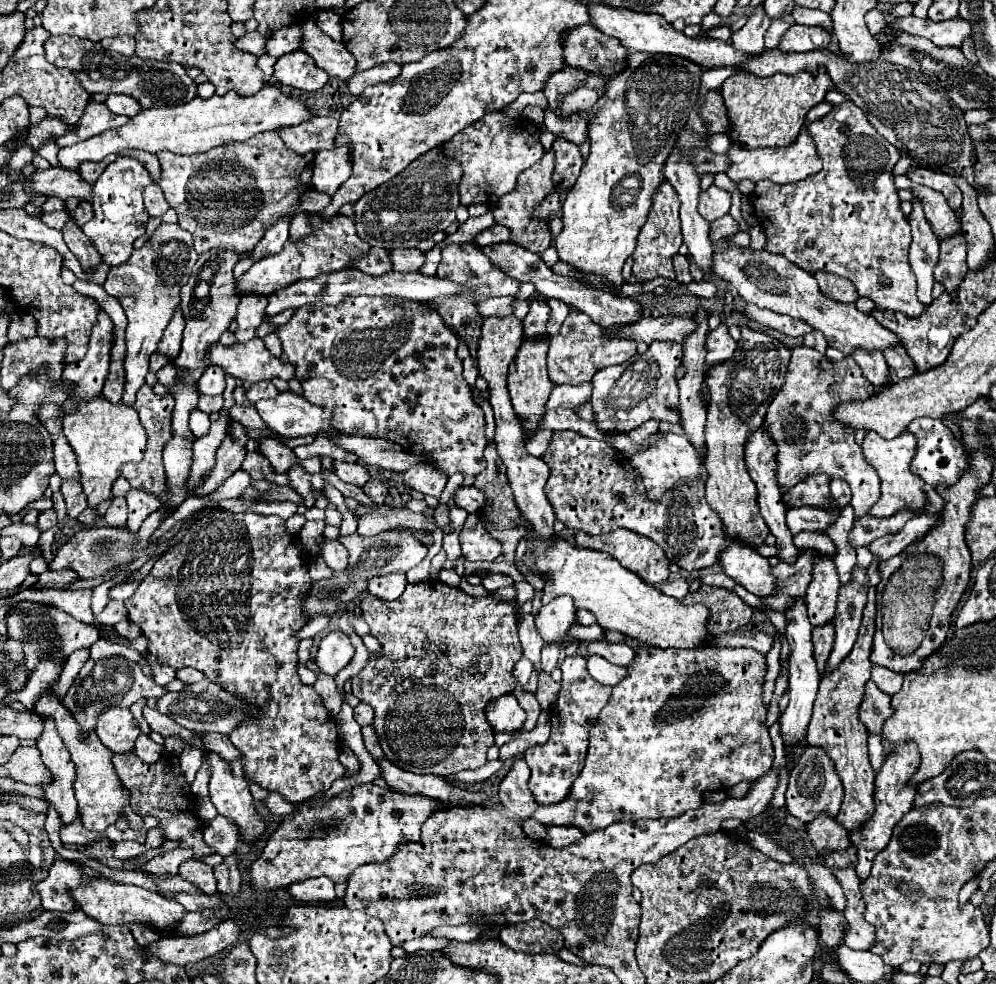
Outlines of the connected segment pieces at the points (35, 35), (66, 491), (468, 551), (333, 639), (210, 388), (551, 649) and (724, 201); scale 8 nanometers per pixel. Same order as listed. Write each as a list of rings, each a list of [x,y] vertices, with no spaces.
[[[33,27],[25,33],[25,39],[23,43],[17,47],[17,51],[13,53],[11,61],[21,61],[21,59],[27,59],[27,57],[33,57],[33,55],[45,55],[45,49],[43,49],[43,43],[49,39],[49,33],[43,29],[43,27]]]
[[[63,481],[61,493],[63,493],[65,503],[67,503],[67,515],[69,515],[69,519],[77,519],[79,513],[87,507],[87,499],[83,495],[81,483],[67,483],[67,481]]]
[[[475,513],[467,517],[459,541],[463,557],[467,557],[469,561],[495,561],[501,555],[501,543],[489,535]]]
[[[337,629],[337,631],[327,633],[321,639],[315,661],[323,673],[335,677],[351,661],[353,653],[355,653],[355,647],[351,645],[349,635],[343,633],[341,629]]]
[[[207,367],[199,379],[199,393],[203,395],[221,395],[225,389],[225,371],[223,367]]]
[[[545,645],[543,647],[543,651],[541,651],[541,669],[547,675],[551,675],[551,671],[557,667],[559,653],[561,653],[561,647],[559,645]]]
[[[711,185],[707,191],[699,193],[699,213],[707,221],[715,221],[729,213],[731,207],[731,193],[719,189],[717,185]]]

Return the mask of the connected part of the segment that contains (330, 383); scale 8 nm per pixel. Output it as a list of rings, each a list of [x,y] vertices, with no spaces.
[[[379,297],[347,299],[335,307],[301,307],[285,325],[275,327],[275,335],[281,339],[289,363],[295,363],[295,377],[301,381],[303,397],[319,407],[335,403],[335,421],[345,435],[387,437],[407,451],[431,455],[447,475],[457,471],[479,475],[483,471],[485,415],[461,375],[463,365],[455,355],[459,341],[449,327],[443,327],[443,319],[435,311],[419,315],[415,301],[393,305]]]

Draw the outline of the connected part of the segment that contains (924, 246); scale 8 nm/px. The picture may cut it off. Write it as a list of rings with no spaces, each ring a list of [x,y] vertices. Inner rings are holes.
[[[913,199],[913,211],[909,215],[909,225],[911,225],[911,251],[909,251],[909,261],[913,267],[913,273],[917,277],[917,295],[921,303],[931,303],[931,289],[933,289],[933,269],[937,267],[939,261],[939,239],[935,239],[925,215],[923,215],[923,205],[921,199]]]

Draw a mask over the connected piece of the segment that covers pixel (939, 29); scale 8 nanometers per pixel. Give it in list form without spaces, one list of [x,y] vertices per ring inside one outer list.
[[[903,17],[891,23],[897,31],[907,31],[911,35],[927,37],[939,47],[961,47],[961,43],[971,37],[971,23],[963,17],[955,17],[949,21],[931,21],[931,19],[919,19],[919,17]]]

